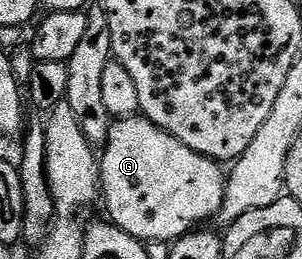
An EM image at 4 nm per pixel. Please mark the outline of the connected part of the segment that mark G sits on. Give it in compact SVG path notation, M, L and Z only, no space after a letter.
M141 114L131 115L129 119L114 119L110 125L108 141L100 155L102 168L101 198L106 199L109 222L124 233L139 241L165 243L189 235L205 219L213 220L222 207L226 196L227 172L223 164L209 159L176 141L168 132L162 131L152 121Z

